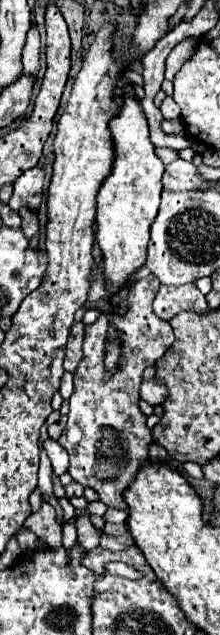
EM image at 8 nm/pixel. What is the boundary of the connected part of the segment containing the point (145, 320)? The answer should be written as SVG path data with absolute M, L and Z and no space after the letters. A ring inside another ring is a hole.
M153 274L137 280L131 284L129 308L125 314L101 312L97 322L85 326L83 360L75 370L75 390L69 400L71 410L67 430L59 438L59 444L67 450L71 460L71 478L93 488L107 506L121 510L127 508L123 492L131 486L139 468L149 458L149 444L153 442L151 430L145 424L147 416L139 410L143 370L153 366L175 340L171 324L153 312L153 300L159 286L161 282ZM109 326L115 326L121 340L119 364L113 370L105 368Z

